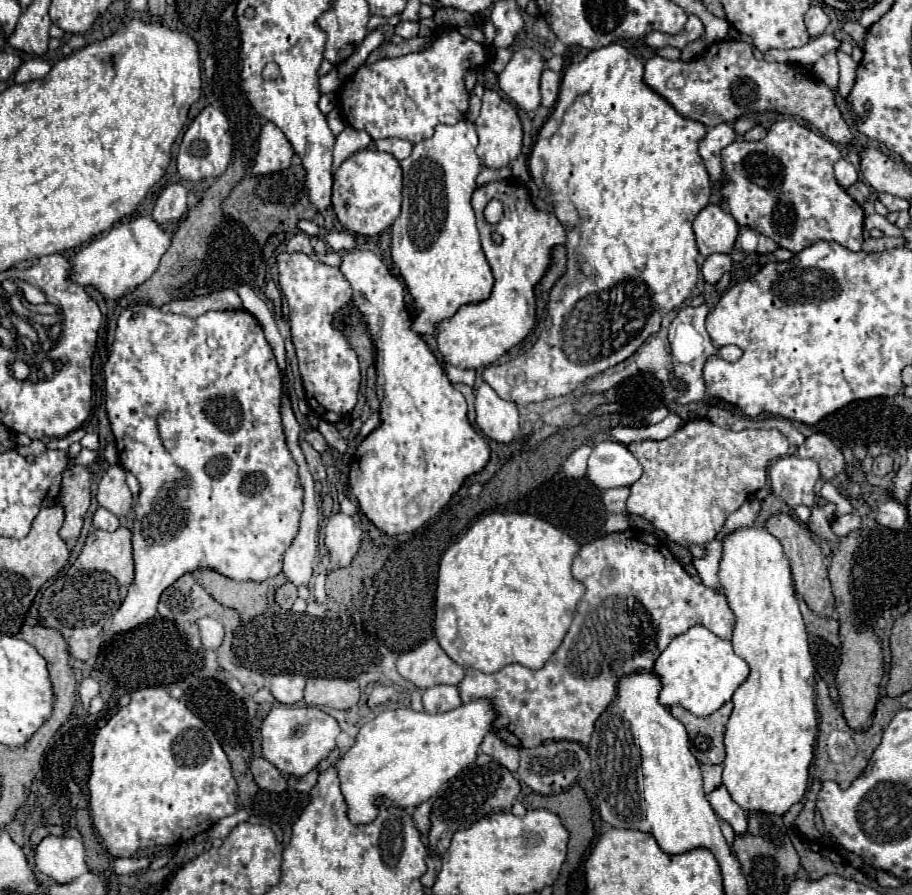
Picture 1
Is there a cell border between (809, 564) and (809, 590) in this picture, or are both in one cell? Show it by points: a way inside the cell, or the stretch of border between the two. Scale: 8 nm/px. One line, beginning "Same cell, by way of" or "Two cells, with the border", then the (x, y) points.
Same cell, by way of (809, 577)

